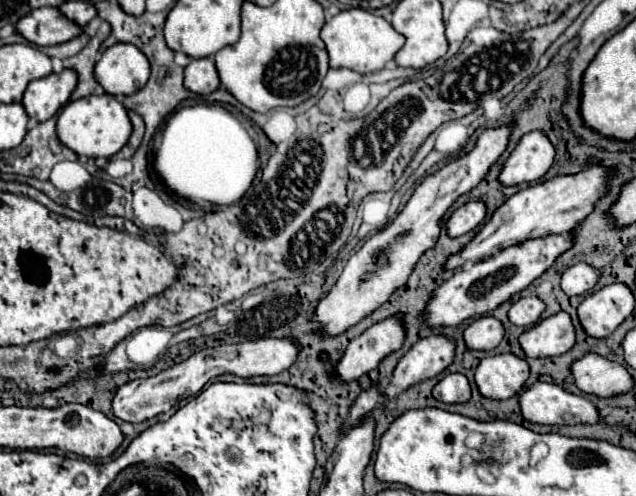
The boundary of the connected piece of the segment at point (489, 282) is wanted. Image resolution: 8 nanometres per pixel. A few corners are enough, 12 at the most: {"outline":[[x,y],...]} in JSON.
{"outline":[[575,230],[507,246],[433,292],[427,324],[457,326],[525,290]]}

